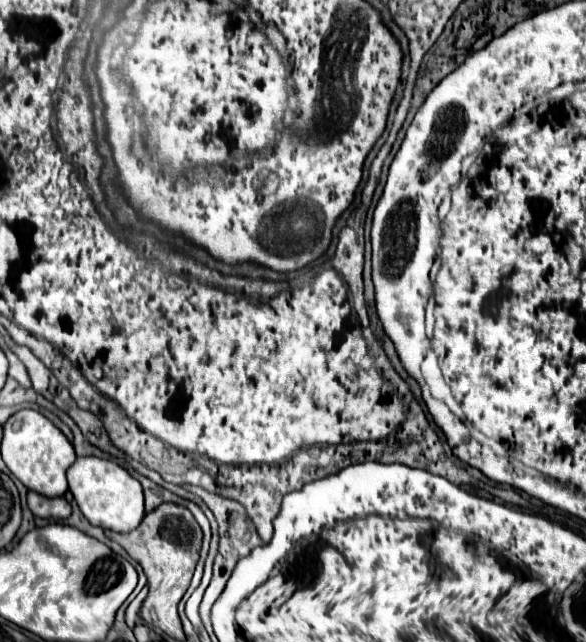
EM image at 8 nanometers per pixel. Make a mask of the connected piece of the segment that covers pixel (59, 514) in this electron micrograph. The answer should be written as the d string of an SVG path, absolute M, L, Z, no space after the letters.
M29 492L27 504L29 504L31 512L39 518L65 520L71 516L71 504L65 498L47 498L37 492Z

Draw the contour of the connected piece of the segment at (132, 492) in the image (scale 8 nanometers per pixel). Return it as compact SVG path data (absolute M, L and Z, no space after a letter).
M95 456L77 458L75 464L67 470L67 480L83 516L93 526L113 532L131 532L141 524L141 518L145 516L141 484L119 464Z

